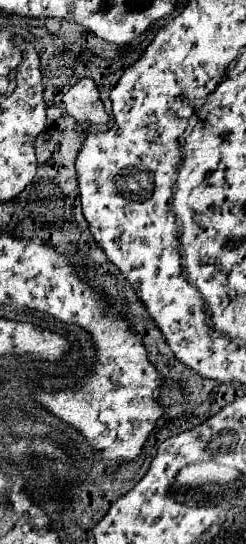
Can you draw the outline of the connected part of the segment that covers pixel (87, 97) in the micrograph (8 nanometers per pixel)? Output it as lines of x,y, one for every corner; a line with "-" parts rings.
91,78
79,80
65,96
63,96
65,112
73,116
77,122
91,122
91,124
107,124
109,114
99,100
99,90

